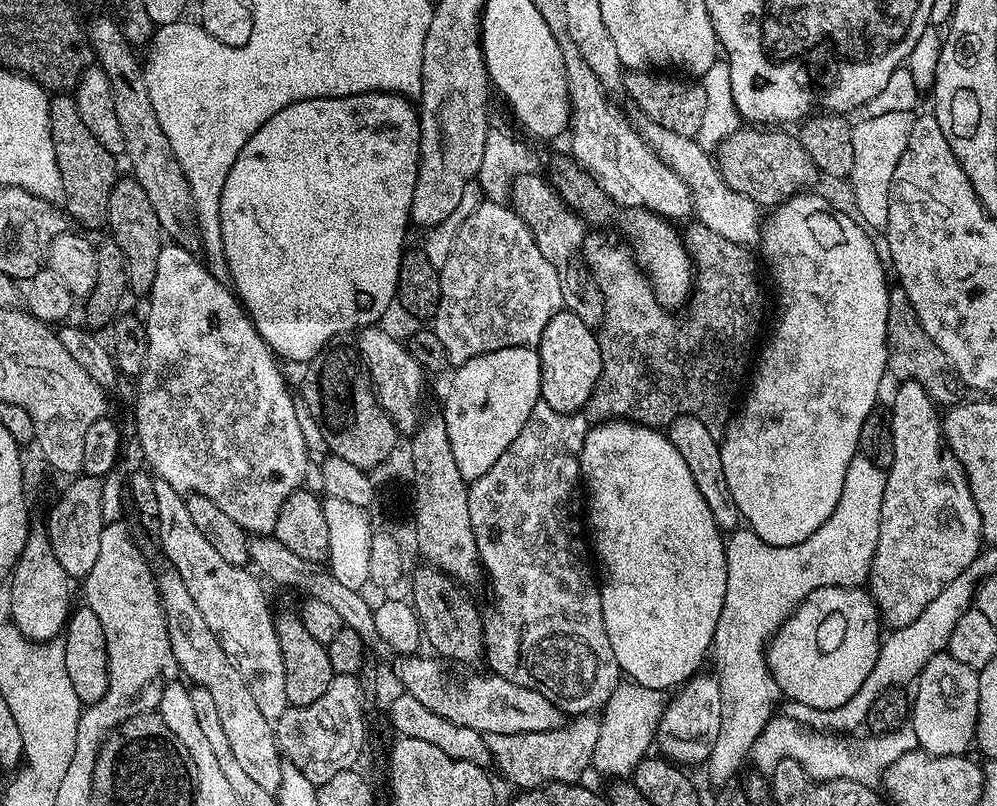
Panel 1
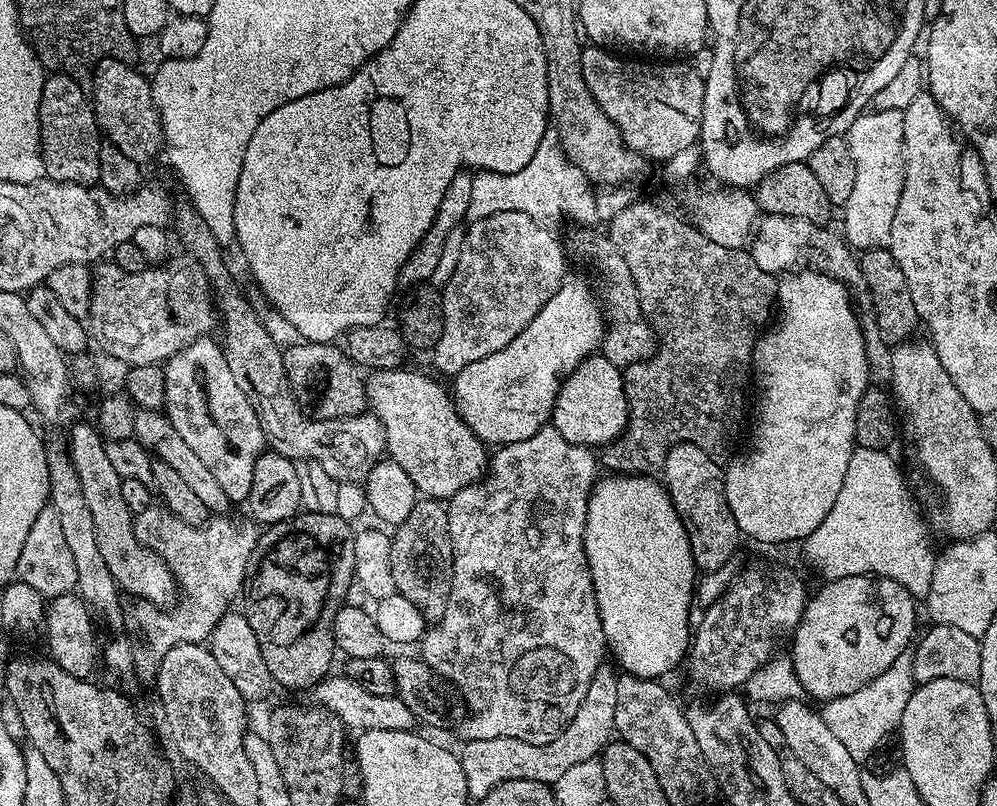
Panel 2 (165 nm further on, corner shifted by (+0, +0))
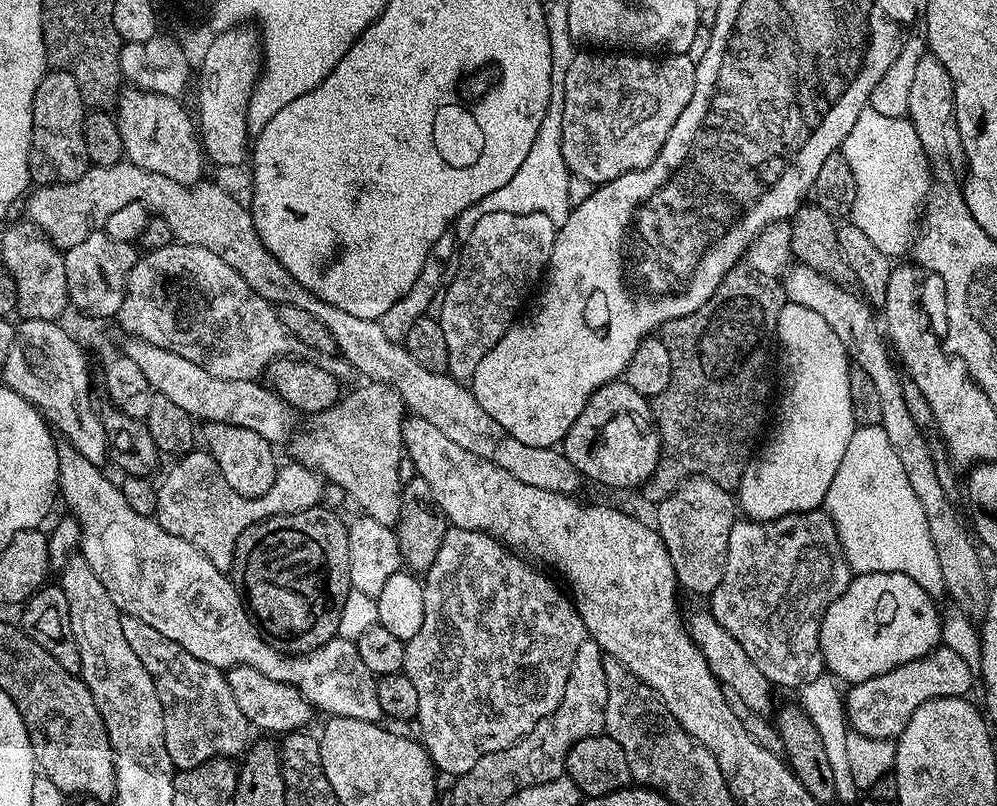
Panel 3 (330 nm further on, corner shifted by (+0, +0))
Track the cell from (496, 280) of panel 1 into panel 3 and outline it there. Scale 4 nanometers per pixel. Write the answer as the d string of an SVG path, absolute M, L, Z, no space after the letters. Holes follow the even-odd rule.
M505 212L482 214L482 218L474 222L474 230L470 230L470 238L466 238L459 245L454 271L443 289L442 299L438 304L438 309L440 308L438 319L442 326L442 335L446 337L449 376L461 382L471 381L474 370L478 370L478 362L482 362L482 358L486 358L486 354L494 350L502 334L506 334L506 330L517 319L524 299L531 294L532 287L534 292L545 275L550 254L554 250L557 227L554 222L550 222L550 218L546 218L546 214L537 212L534 214L506 214Z

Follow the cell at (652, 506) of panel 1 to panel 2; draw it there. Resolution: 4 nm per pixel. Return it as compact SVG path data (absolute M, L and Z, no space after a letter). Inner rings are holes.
M604 475L592 487L584 527L584 549L602 618L604 642L611 659L613 656L627 675L660 680L679 664L683 665L690 652L688 619L698 592L698 569L690 538L667 487L655 475Z

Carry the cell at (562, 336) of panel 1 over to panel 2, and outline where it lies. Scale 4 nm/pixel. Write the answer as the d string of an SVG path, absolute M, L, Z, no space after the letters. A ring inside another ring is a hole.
M602 354L585 356L584 361L564 377L556 395L550 424L567 441L580 444L583 448L596 450L619 440L628 424L628 398L623 371Z

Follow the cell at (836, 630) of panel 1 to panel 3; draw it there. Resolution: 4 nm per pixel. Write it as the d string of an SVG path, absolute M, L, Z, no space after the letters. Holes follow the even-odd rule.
M875 572L874 574L866 574L865 576L853 575L851 582L848 583L848 589L836 599L835 602L828 606L822 618L822 626L820 627L820 649L822 650L822 658L824 659L825 669L837 681L845 682L849 685L861 684L875 676L886 674L890 670L894 670L898 666L902 666L906 662L914 662L918 658L922 658L927 652L934 651L935 648L941 647L940 625L942 623L942 612L936 609L937 601L930 594L926 594L926 590L922 590L922 586L918 586L918 582L914 582L914 578L906 578L906 574L898 574L897 572Z

